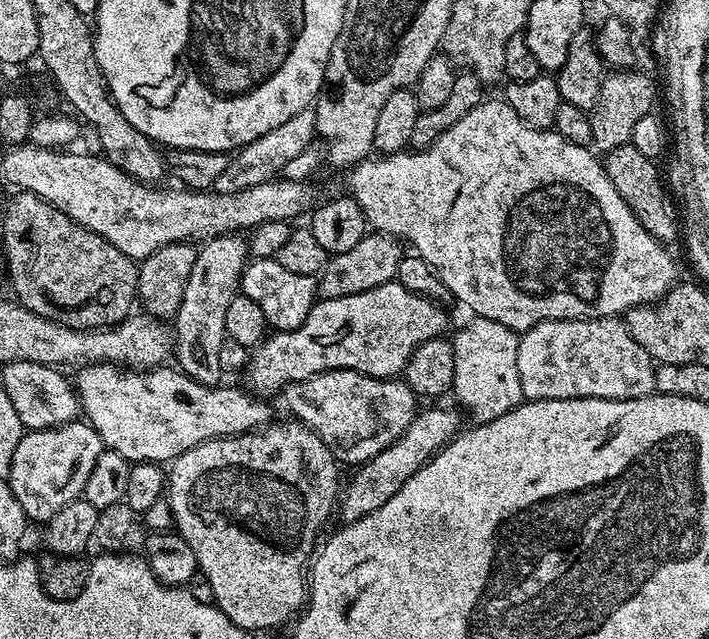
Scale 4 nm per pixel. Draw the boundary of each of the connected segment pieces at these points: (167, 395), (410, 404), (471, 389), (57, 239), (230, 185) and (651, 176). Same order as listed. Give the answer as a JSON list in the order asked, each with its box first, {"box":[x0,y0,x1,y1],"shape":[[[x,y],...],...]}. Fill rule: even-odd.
[{"box":[74,363,273,462],"shape":[[[99,363],[85,364],[77,371],[80,373],[74,377],[74,387],[76,395],[79,396],[83,419],[98,433],[105,448],[122,454],[122,458],[130,462],[171,462],[202,442],[219,440],[221,436],[240,436],[243,432],[255,432],[273,419],[271,410],[264,405],[267,403],[251,391],[239,392],[236,388],[224,388],[225,386],[207,388],[194,382],[175,367],[168,367],[129,370],[123,366]]]},{"box":[282,369,418,466],"shape":[[[348,369],[321,372],[309,380],[287,384],[282,390],[283,396],[291,410],[289,413],[316,432],[327,448],[334,453],[339,463],[352,464],[351,466],[363,464],[378,454],[381,447],[392,445],[396,440],[400,440],[401,434],[405,432],[418,411],[415,392],[405,381],[398,378],[376,379]]]},{"box":[450,315,525,424],"shape":[[[473,315],[471,319],[469,324],[464,324],[457,330],[456,336],[451,337],[454,350],[454,382],[450,392],[451,395],[456,395],[457,402],[461,404],[459,407],[473,416],[473,421],[485,424],[494,418],[502,418],[502,414],[525,403],[522,382],[518,378],[520,336],[513,328],[502,326],[502,322],[494,322],[490,318],[482,318],[478,315]]]},{"box":[2,190,138,332],"shape":[[[20,190],[14,195],[16,196],[11,198],[4,212],[2,240],[4,260],[8,263],[8,280],[16,291],[15,299],[34,314],[68,328],[77,328],[79,332],[89,332],[92,328],[112,328],[127,320],[133,311],[132,303],[137,303],[138,300],[137,261],[131,260],[101,235],[74,222],[57,207],[32,192]]]},{"box":[215,108,317,192],"shape":[[[303,108],[298,114],[294,114],[294,118],[282,122],[282,126],[274,126],[270,134],[262,134],[262,138],[254,138],[254,142],[239,149],[229,159],[226,170],[222,170],[222,178],[216,183],[215,191],[237,192],[273,179],[277,174],[283,173],[286,162],[298,158],[302,150],[313,147],[317,136],[316,113],[312,108]]]},{"box":[602,142,682,246],"shape":[[[629,142],[603,153],[602,163],[610,182],[614,182],[614,190],[622,194],[622,202],[630,206],[634,218],[638,218],[638,222],[646,226],[646,230],[655,240],[665,246],[671,245],[671,240],[675,236],[677,239],[682,227],[678,219],[677,205],[669,195],[668,188],[662,183],[661,169],[656,169],[657,161],[646,158],[646,154],[639,150],[634,150],[634,146]]]}]

